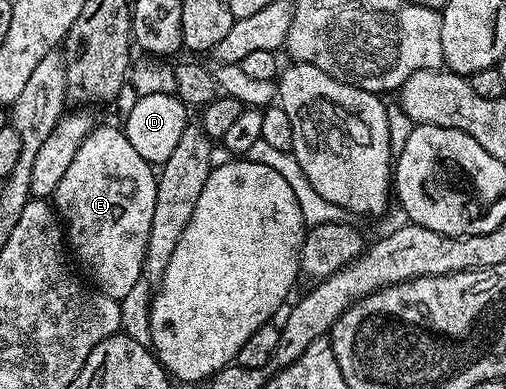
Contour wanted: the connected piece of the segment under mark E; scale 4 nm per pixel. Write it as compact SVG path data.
M97 124L92 134L78 147L78 155L70 162L70 168L54 194L54 208L66 230L66 241L71 252L84 264L92 276L91 284L99 292L115 301L122 300L144 277L144 256L146 243L150 239L150 219L154 219L157 174L153 166L142 159L131 147L123 128Z

